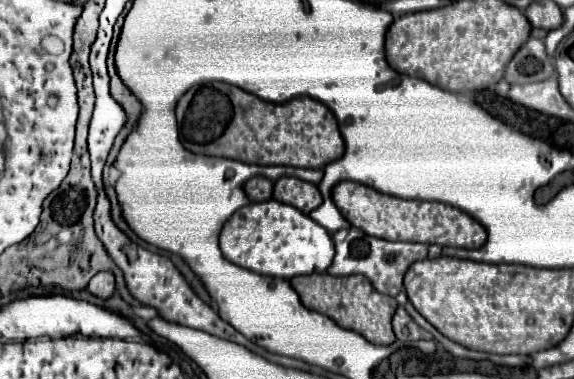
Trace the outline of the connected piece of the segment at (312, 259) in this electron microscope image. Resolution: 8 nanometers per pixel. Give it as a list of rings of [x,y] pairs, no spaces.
[[[267,200],[259,204],[247,204],[237,210],[223,226],[219,236],[223,256],[247,270],[255,270],[265,276],[291,280],[293,276],[325,272],[335,256],[331,234],[315,220],[299,212],[289,204]]]

